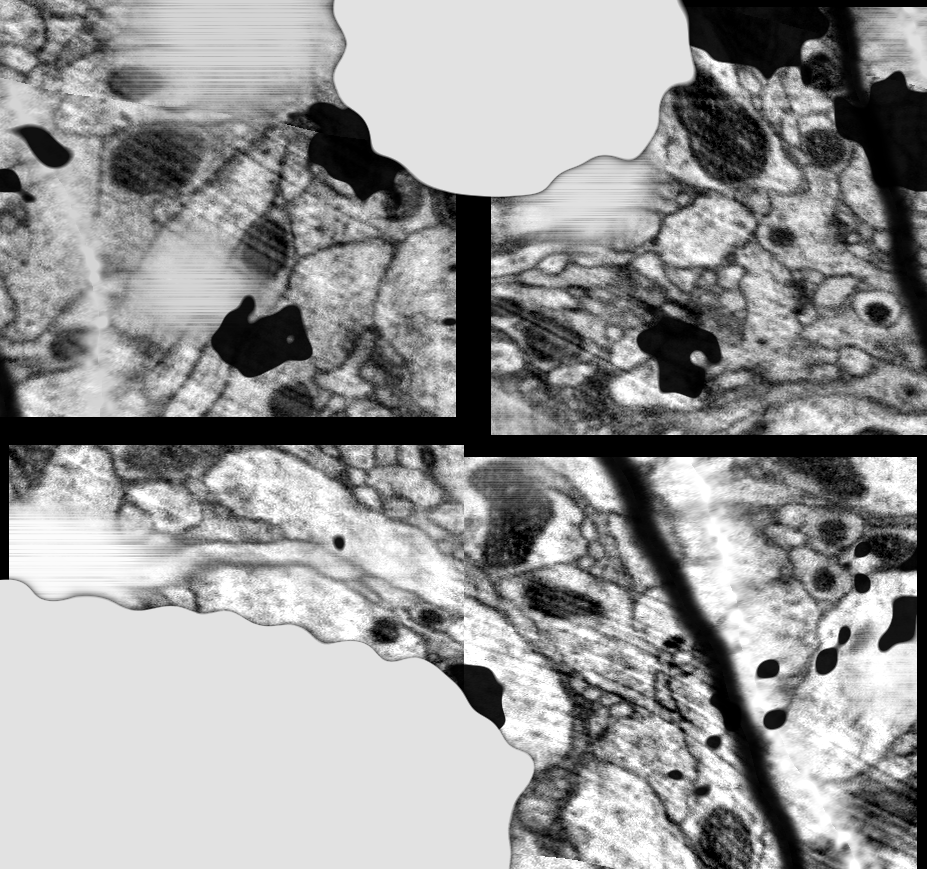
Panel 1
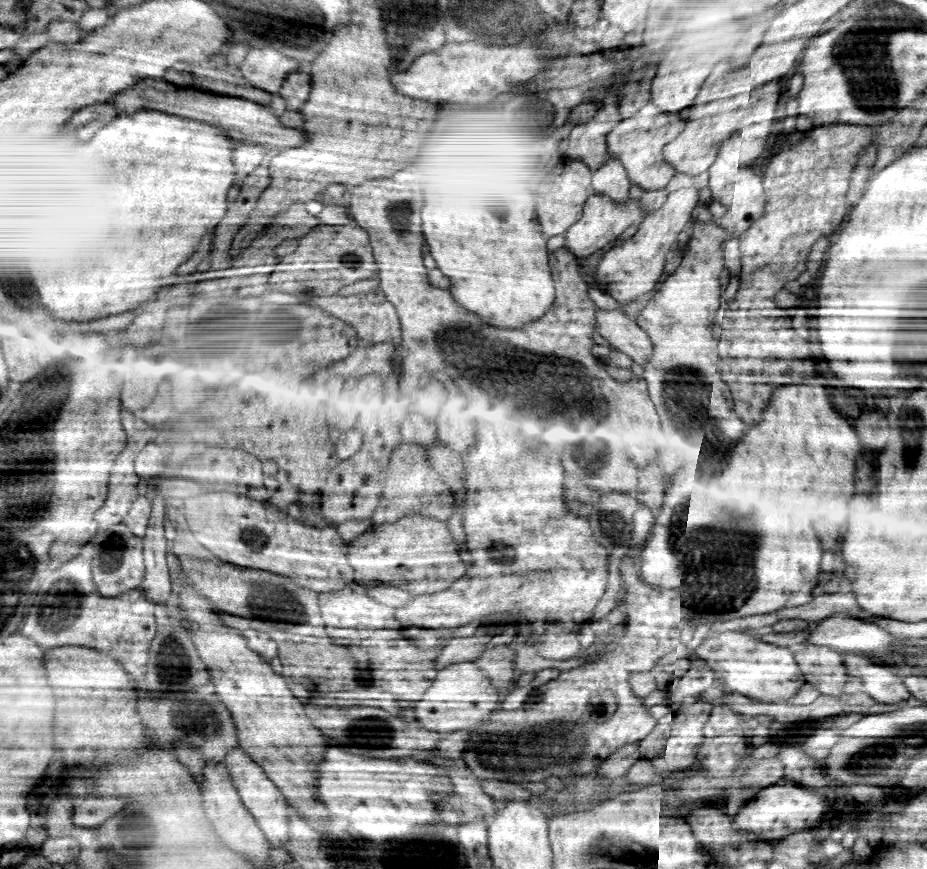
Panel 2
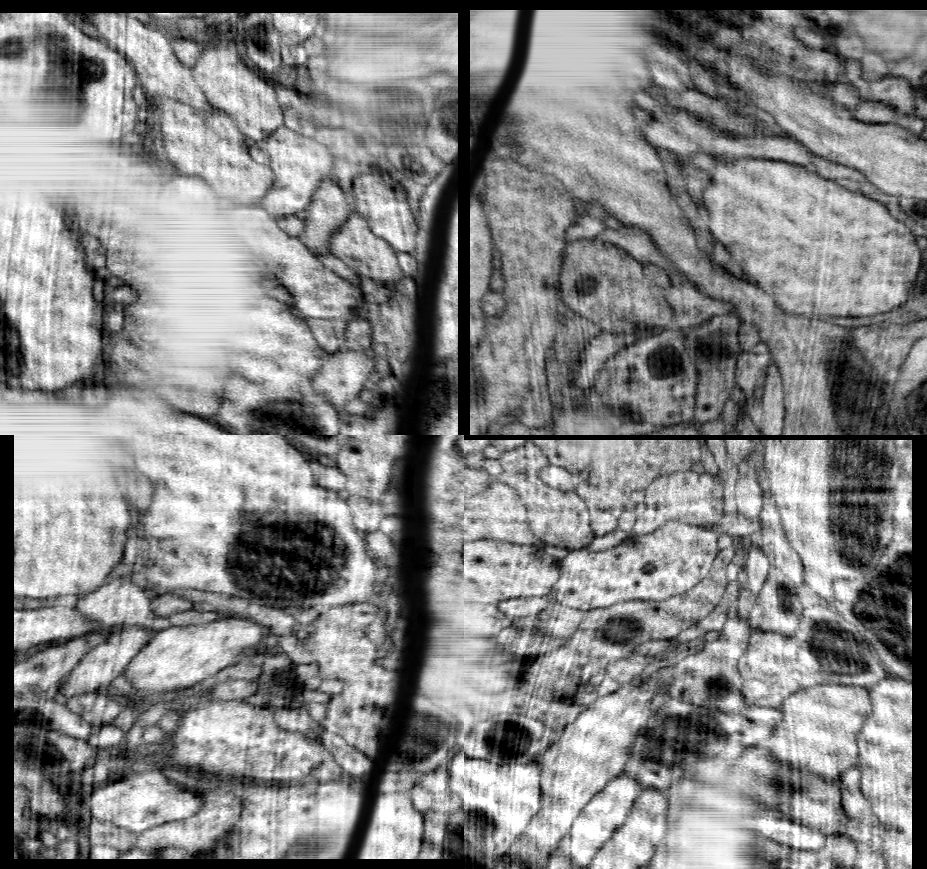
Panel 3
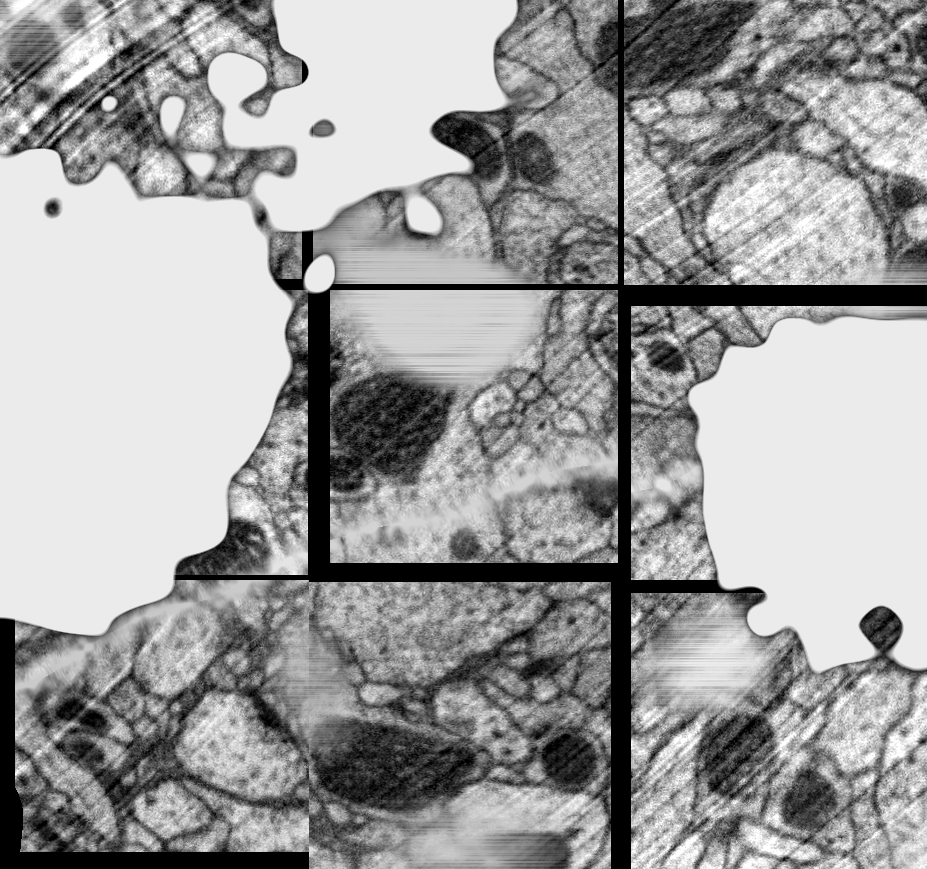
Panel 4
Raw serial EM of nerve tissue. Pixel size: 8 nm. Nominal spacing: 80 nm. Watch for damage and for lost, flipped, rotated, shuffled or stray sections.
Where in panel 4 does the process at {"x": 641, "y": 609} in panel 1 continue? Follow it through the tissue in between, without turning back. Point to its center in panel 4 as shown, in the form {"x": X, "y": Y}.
{"x": 161, "y": 183}

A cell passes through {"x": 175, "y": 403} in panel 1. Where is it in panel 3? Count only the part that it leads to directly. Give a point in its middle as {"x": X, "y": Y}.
{"x": 633, "y": 846}

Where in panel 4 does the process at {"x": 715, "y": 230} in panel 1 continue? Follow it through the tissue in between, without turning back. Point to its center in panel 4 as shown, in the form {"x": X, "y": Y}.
{"x": 177, "y": 657}

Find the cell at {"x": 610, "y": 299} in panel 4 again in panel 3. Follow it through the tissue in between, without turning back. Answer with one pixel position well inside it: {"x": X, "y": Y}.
{"x": 607, "y": 345}

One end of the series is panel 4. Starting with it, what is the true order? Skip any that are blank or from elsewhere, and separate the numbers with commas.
4, 3, 2, 1

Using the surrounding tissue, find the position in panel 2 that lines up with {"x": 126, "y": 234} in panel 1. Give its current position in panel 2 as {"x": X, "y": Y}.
{"x": 304, "y": 664}

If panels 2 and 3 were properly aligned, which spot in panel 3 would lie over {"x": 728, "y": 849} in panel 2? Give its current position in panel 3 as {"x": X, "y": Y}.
{"x": 204, "y": 825}

